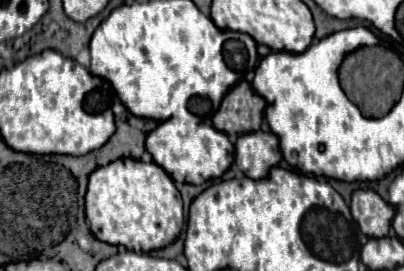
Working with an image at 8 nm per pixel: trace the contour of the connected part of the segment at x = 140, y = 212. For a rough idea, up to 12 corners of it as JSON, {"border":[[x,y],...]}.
{"border":[[116,159],[90,175],[96,239],[168,247],[182,197],[160,165]]}

